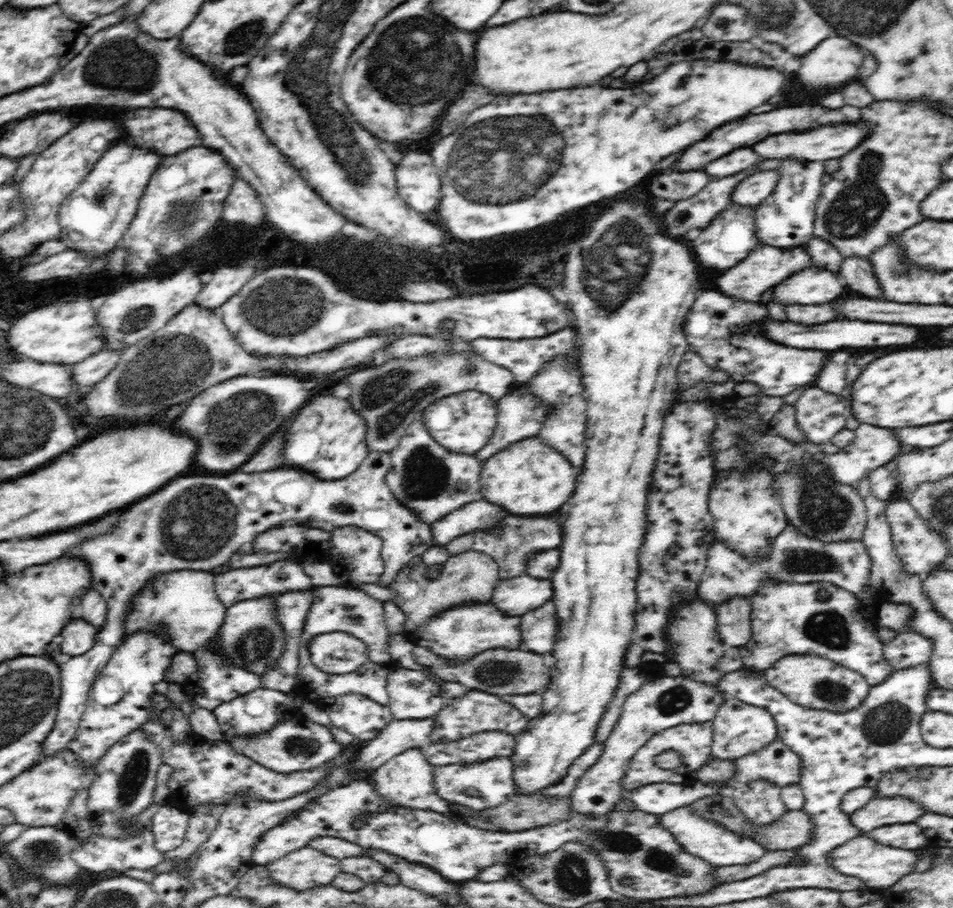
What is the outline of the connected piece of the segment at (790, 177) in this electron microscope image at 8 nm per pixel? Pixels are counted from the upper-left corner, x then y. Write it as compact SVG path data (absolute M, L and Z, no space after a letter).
M764 160L755 170L777 170L779 179L775 191L755 208L756 238L768 246L802 247L814 233L816 207L822 190L824 166L820 162L798 162L798 160Z

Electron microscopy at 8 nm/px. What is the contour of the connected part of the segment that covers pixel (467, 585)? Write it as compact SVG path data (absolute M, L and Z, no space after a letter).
M468 551L448 558L436 577L427 576L428 566L423 562L409 568L408 565L396 574L396 580L390 584L394 591L393 602L402 609L406 617L405 630L409 633L422 627L426 620L458 604L486 604L498 586L499 566L482 552Z

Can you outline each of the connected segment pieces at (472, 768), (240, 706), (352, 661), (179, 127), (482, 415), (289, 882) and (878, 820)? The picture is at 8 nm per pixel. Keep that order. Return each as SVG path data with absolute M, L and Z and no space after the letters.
M509 757L492 758L476 764L450 764L435 767L433 770L436 794L450 804L458 803L476 811L494 808L512 795L516 795L517 788L512 779L512 761Z
M256 688L244 696L236 696L231 702L220 704L213 713L216 715L221 729L223 730L223 740L232 740L232 736L250 736L272 730L276 724L286 720L290 716L293 708L293 701L288 697L288 693L272 690L271 688Z
M345 632L313 636L309 644L312 664L328 674L347 675L361 667L368 658L368 647Z
M138 108L126 114L126 134L132 145L154 150L162 157L169 157L200 144L199 132L186 116L170 108Z
M468 390L460 394L452 394L432 402L423 410L421 422L428 429L428 433L440 446L452 453L474 454L488 444L492 432L496 428L498 416L498 402L492 400L488 394Z
M310 846L265 865L272 882L298 892L331 884L341 872L341 862Z
M880 796L870 800L864 808L850 815L851 823L862 832L870 832L879 826L914 822L916 816L922 816L924 810L920 804L912 804L906 798L884 798Z

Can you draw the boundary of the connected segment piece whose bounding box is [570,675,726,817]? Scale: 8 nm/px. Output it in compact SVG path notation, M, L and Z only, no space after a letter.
M688 675L677 677L662 676L659 679L648 681L633 692L623 704L623 709L612 729L610 736L603 743L602 754L597 761L583 772L574 790L571 792L571 808L575 813L586 817L607 815L620 807L620 802L626 790L621 780L626 774L630 759L643 744L655 734L678 726L678 724L702 724L712 720L720 704L724 703L724 694L716 686L704 684Z

